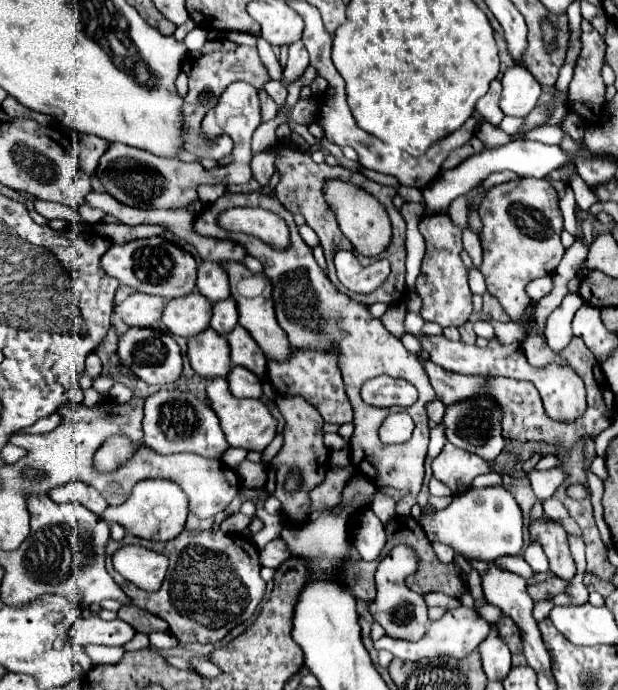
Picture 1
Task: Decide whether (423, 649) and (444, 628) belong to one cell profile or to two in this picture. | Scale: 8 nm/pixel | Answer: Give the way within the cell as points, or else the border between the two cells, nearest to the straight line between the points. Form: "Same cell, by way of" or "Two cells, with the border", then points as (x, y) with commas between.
Same cell, by way of (435, 641)

